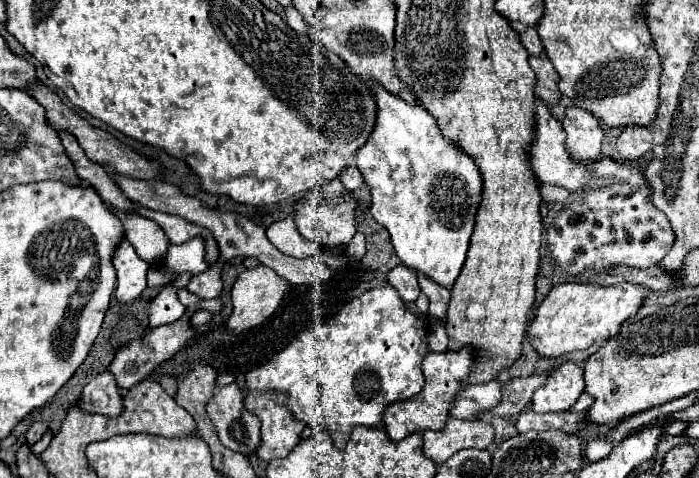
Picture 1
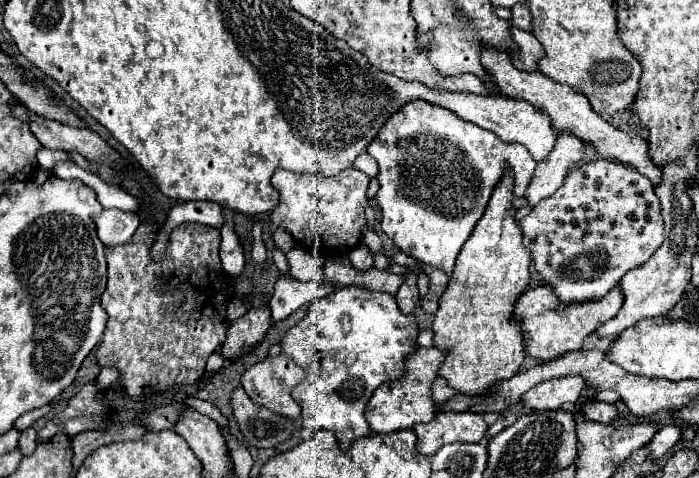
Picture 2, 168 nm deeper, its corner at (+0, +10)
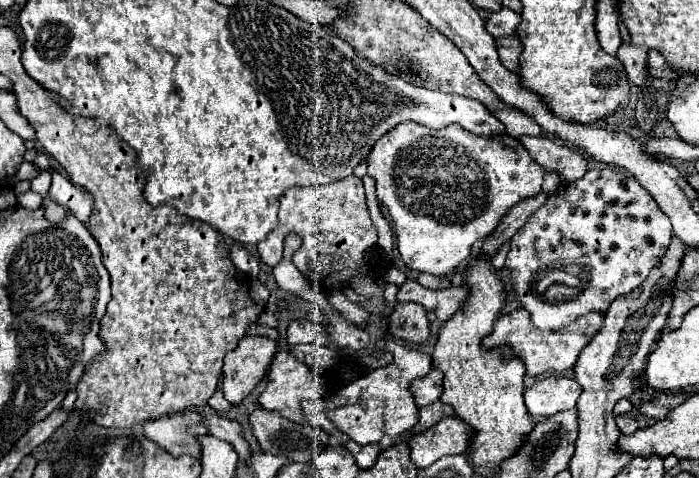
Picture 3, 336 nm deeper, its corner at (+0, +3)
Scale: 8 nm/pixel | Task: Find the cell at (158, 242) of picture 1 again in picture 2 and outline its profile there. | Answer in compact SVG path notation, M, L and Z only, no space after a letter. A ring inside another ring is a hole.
M42 147L42 149L36 153L36 159L38 159L38 163L40 163L44 169L52 171L58 161L70 159L70 157L68 157L64 151L50 151L50 149L44 149L44 147Z

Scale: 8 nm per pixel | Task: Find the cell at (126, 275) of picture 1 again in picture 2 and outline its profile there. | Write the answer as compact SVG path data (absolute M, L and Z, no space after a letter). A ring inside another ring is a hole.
M104 209L102 213L94 215L92 221L96 223L98 239L106 245L120 245L130 241L140 225L136 213L126 213L120 209Z

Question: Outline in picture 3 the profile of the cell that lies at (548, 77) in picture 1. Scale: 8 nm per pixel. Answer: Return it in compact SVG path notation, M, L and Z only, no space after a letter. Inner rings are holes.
M516 34L496 40L496 50L500 54L500 62L510 72L518 72L518 60L522 56L522 42L516 38Z

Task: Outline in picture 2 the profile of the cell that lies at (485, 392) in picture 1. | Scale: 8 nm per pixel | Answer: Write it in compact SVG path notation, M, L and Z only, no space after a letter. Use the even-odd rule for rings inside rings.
M436 377L434 385L432 385L432 399L434 399L434 403L436 405L442 405L452 395L454 395L454 389L450 389L442 377Z

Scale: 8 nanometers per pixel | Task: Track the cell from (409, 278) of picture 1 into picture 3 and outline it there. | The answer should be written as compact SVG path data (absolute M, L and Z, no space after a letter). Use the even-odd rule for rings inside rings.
M398 302L390 314L390 334L412 342L424 342L430 336L426 308L414 302Z

